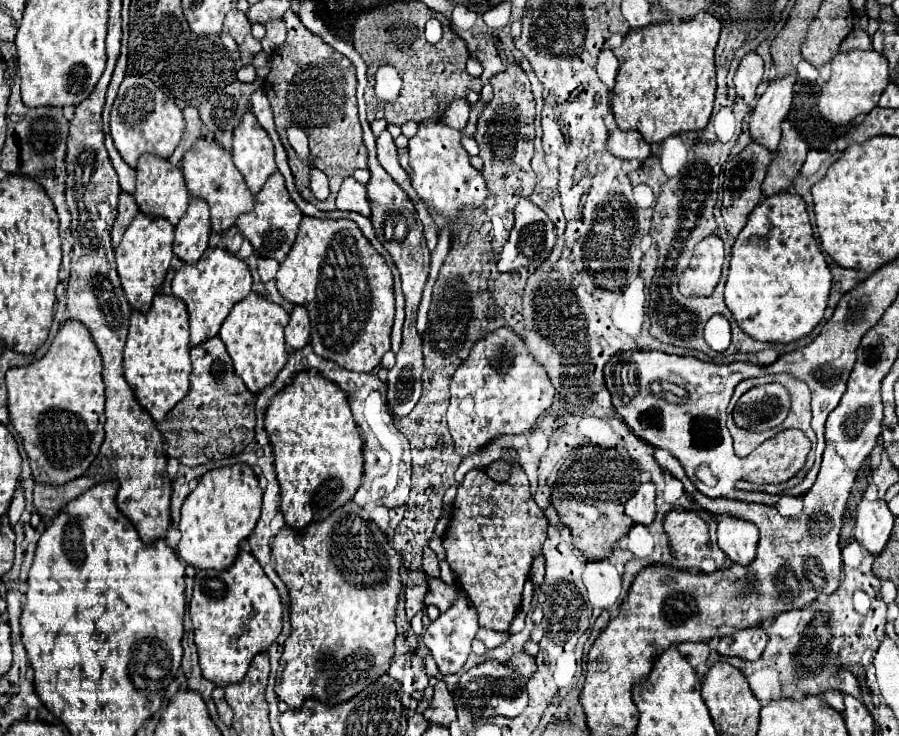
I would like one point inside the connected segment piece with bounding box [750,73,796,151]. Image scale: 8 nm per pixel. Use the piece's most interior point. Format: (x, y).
(774, 104)

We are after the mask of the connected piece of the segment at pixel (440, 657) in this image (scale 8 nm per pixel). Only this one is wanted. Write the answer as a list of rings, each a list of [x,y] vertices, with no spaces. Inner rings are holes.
[[[456,581],[454,583],[456,591],[458,591],[458,597],[456,601],[452,603],[452,607],[442,613],[436,621],[432,621],[424,633],[424,645],[430,649],[436,665],[438,665],[438,671],[442,675],[448,675],[448,673],[458,673],[466,661],[466,657],[470,655],[470,645],[472,645],[472,639],[478,631],[478,617],[476,617],[476,609],[472,607],[472,603],[468,601],[468,595],[464,593],[464,589],[460,589],[460,583]]]

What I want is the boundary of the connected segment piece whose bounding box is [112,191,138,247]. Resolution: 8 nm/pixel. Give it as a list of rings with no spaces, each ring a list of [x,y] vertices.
[[[120,191],[120,197],[118,197],[118,215],[116,215],[116,221],[114,221],[114,227],[112,227],[112,245],[114,247],[120,243],[124,231],[128,229],[128,225],[136,217],[136,213],[138,213],[138,205],[136,205],[134,197],[130,193]]]

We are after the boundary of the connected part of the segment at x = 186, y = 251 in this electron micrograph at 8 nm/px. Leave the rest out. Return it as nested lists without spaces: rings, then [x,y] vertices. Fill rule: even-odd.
[[[192,197],[188,211],[176,225],[174,255],[186,263],[196,263],[208,249],[210,231],[208,203],[204,203],[200,197]]]

